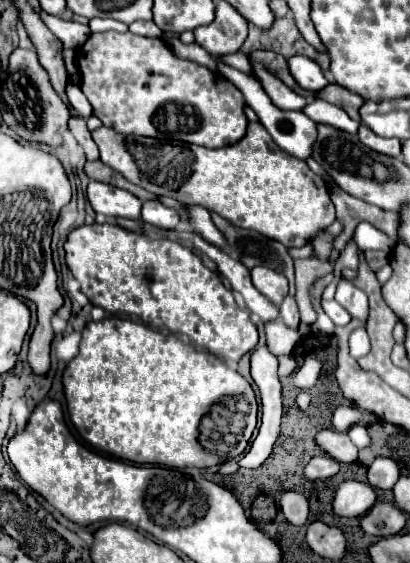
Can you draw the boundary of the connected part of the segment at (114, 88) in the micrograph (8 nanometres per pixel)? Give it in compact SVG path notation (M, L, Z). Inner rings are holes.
M101 32L91 34L85 48L77 48L77 64L81 72L81 90L91 100L95 116L109 128L123 134L173 138L207 148L223 148L237 144L247 134L245 96L227 78L191 60L177 58L161 38L143 38L131 32Z

